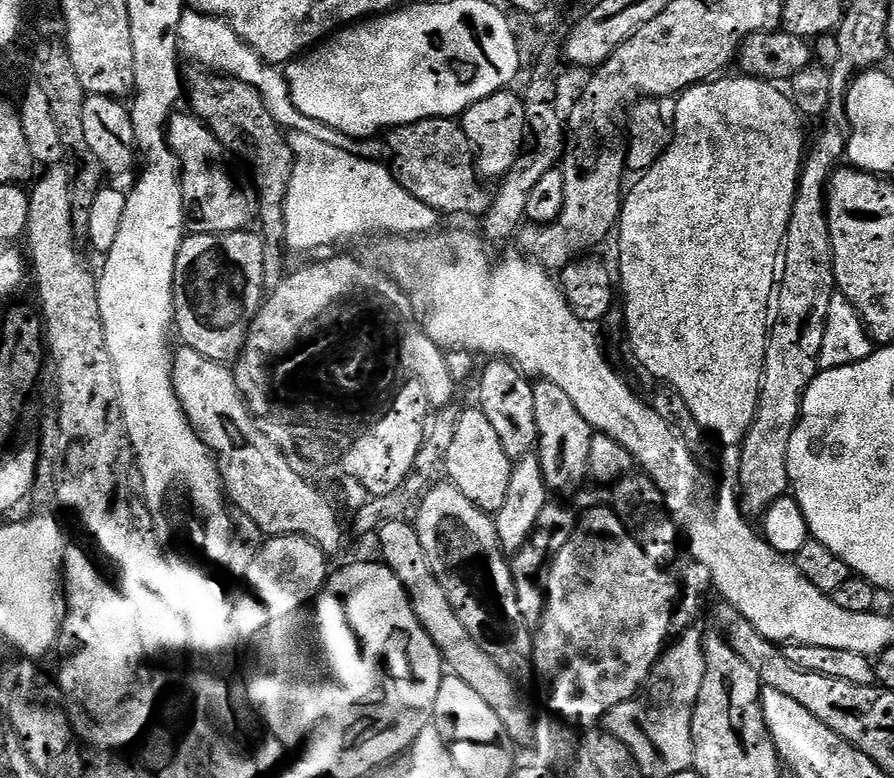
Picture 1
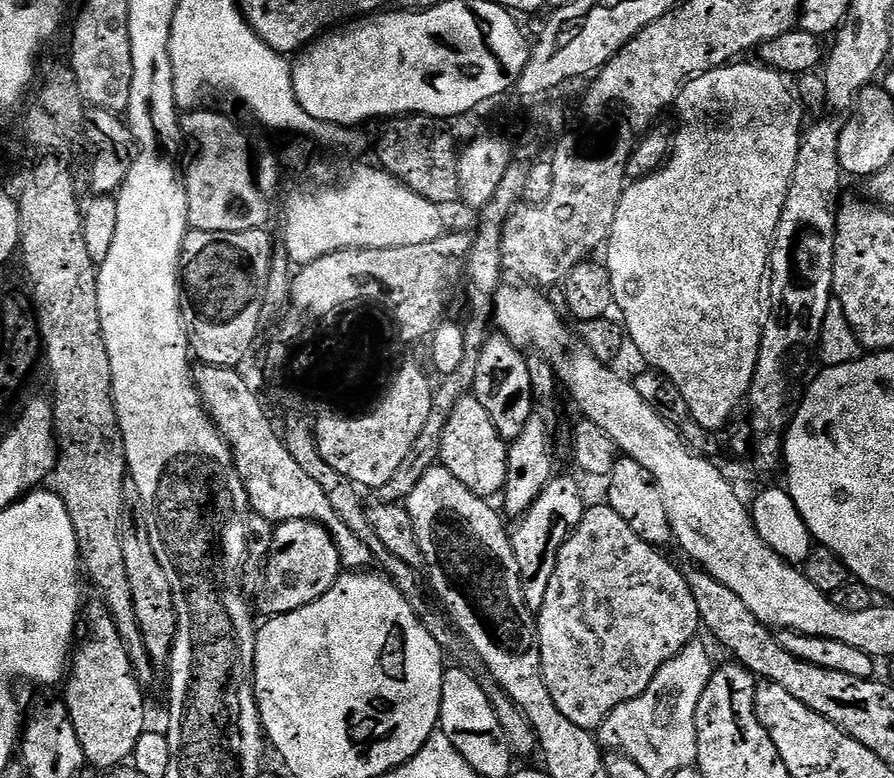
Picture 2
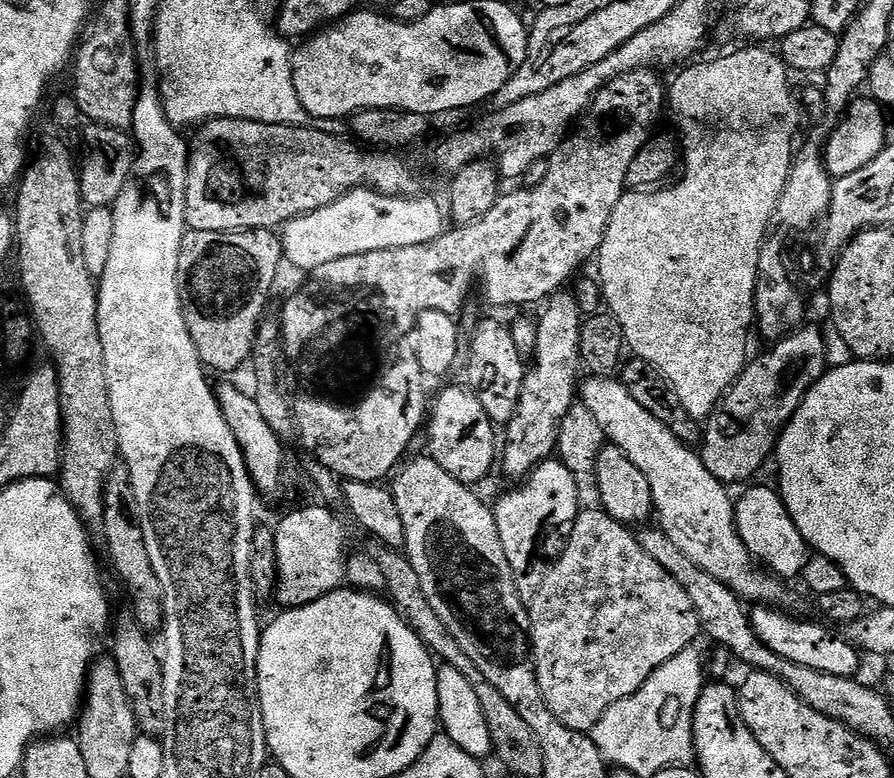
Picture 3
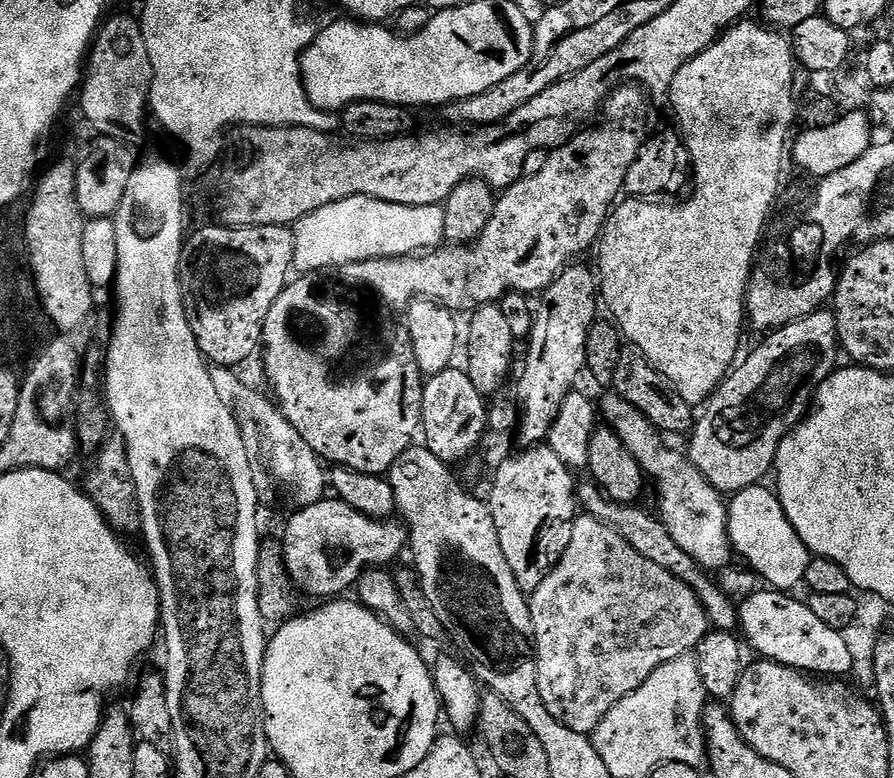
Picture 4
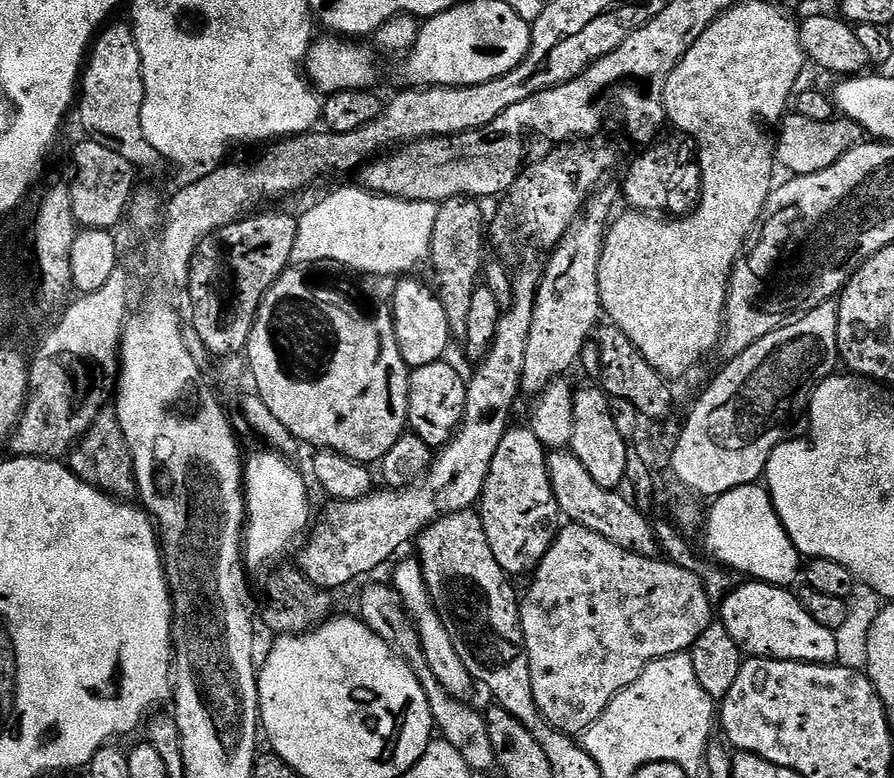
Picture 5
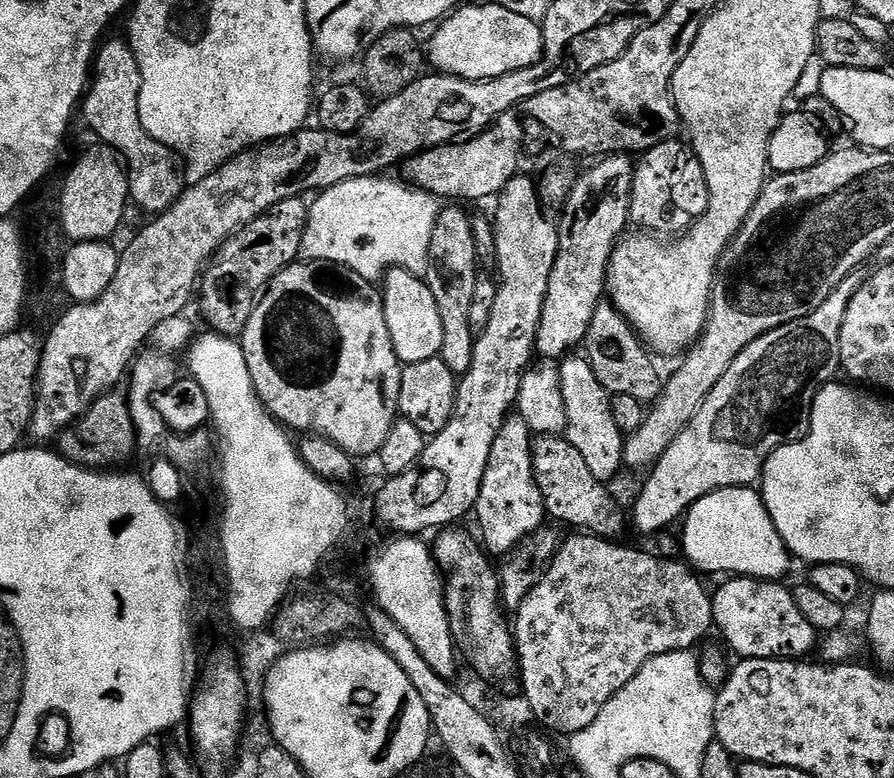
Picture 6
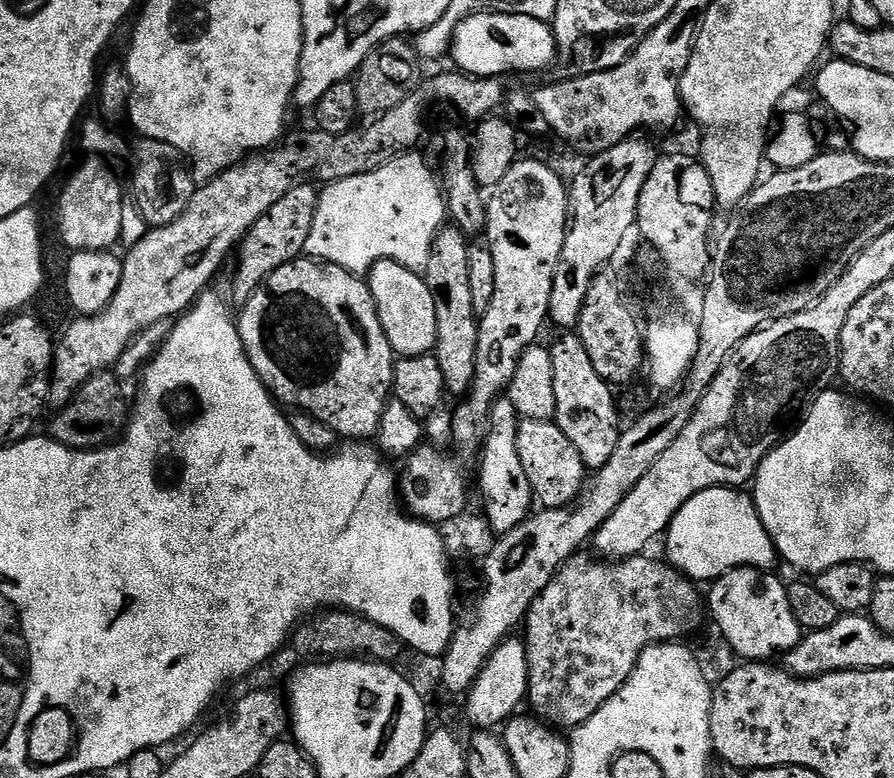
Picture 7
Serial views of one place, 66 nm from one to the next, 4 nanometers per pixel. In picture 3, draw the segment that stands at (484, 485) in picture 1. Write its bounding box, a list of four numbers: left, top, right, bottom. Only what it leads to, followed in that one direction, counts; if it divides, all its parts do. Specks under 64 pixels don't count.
[426,383,498,486]

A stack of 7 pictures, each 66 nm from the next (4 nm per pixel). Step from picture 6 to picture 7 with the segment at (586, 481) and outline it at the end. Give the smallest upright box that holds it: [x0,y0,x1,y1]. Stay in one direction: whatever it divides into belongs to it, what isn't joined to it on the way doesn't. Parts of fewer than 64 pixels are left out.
[516,419,586,509]

